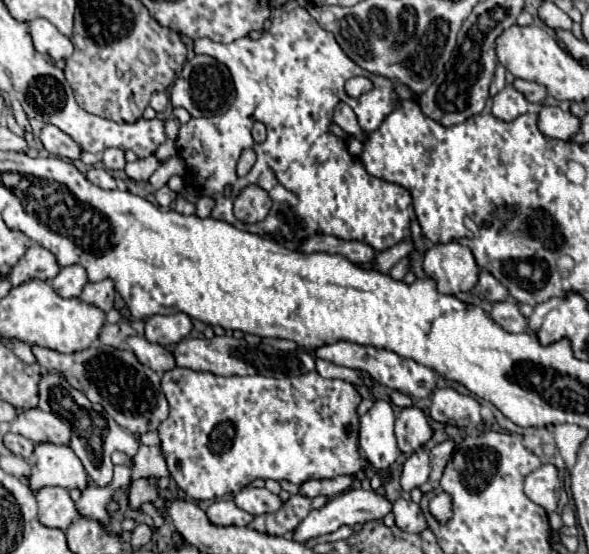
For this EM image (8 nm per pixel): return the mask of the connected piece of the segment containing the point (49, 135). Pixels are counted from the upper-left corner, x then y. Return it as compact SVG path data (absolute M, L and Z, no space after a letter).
M45 125L39 137L41 137L43 147L55 157L71 159L71 161L81 157L81 145L55 125Z

